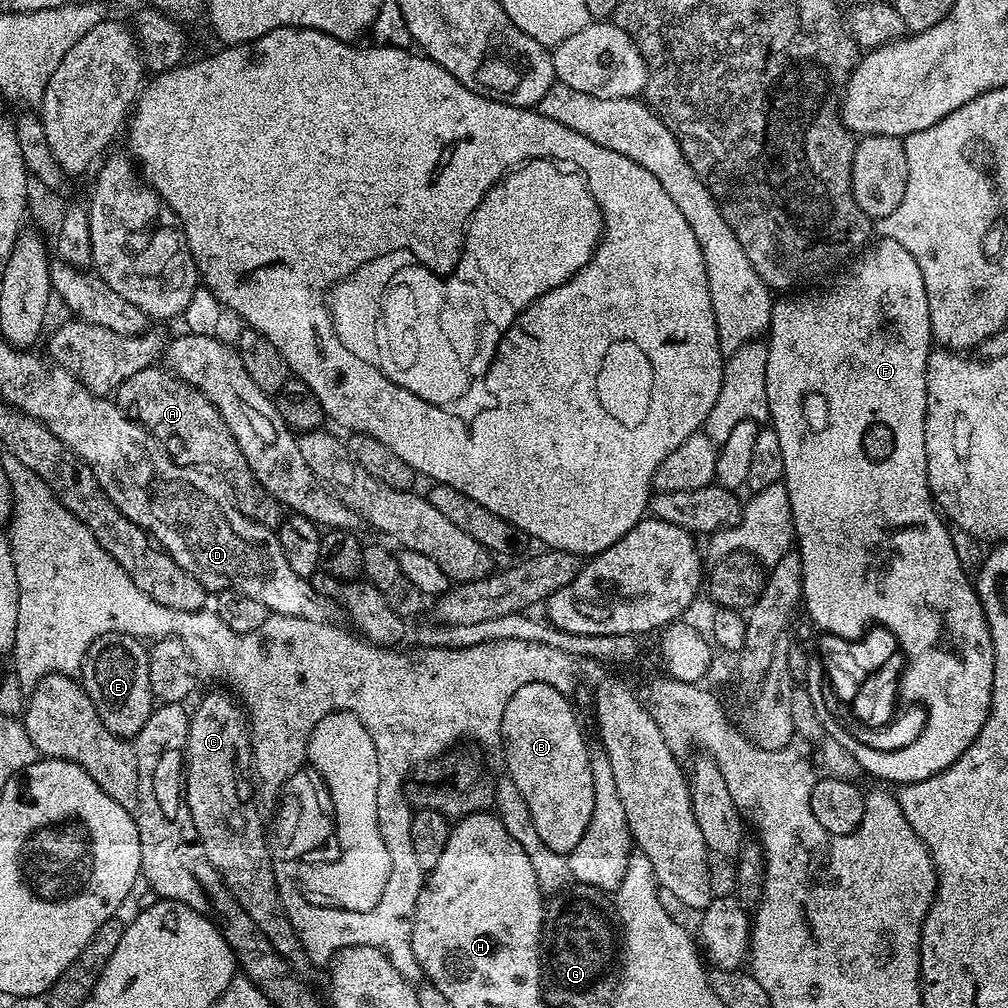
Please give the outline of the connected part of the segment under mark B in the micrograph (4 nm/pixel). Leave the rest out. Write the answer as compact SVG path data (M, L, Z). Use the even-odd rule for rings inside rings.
M531 684L518 690L518 736L508 736L502 741L504 760L508 763L507 775L512 777L514 786L520 797L530 810L530 818L534 818L534 827L538 829L538 838L550 846L558 854L567 856L582 842L582 834L586 834L586 826L590 826L590 814L594 814L594 774L588 757L589 741L584 741L584 732L576 721L576 712L565 693L554 690L549 684Z

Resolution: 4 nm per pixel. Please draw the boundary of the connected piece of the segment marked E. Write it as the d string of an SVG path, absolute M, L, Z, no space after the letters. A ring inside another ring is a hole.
M121 632L102 634L84 656L82 683L86 694L94 702L102 722L116 736L129 737L138 734L154 711L154 697L150 686L149 649L143 648L135 636Z

